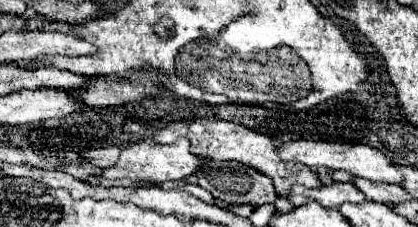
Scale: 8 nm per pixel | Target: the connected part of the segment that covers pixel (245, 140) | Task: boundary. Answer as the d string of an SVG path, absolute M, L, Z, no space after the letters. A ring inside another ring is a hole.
M189 119L189 121L177 121L155 133L153 141L157 143L175 143L179 137L187 137L191 141L191 151L195 155L205 157L205 159L219 159L219 161L237 161L247 167L257 169L259 173L267 175L273 179L275 191L279 197L287 197L293 185L305 185L307 189L321 187L323 183L319 181L317 173L309 169L307 165L293 163L293 161L283 161L279 157L279 145L269 137L259 131L253 131L241 123L231 123L231 121L221 121L221 119Z

